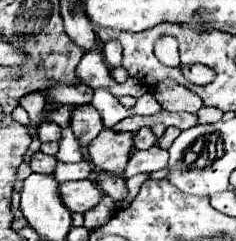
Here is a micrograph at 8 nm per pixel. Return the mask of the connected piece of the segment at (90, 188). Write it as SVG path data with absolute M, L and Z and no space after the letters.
M78 180L78 182L62 182L58 186L60 200L70 212L84 214L86 210L94 208L100 202L100 188L90 180Z

